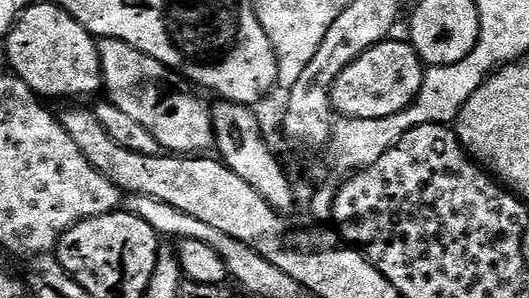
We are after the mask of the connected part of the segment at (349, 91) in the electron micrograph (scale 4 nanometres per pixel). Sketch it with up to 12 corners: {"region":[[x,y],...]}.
{"region":[[410,42],[373,45],[331,86],[344,119],[394,117],[425,64]]}

